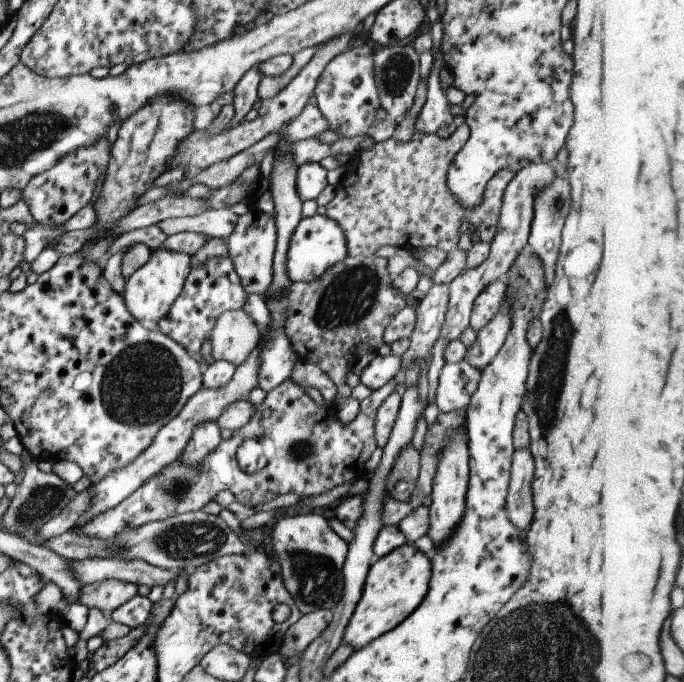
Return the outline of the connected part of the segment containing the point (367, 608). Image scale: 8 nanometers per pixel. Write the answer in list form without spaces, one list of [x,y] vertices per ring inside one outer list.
[[[414,543],[402,544],[400,548],[394,548],[386,556],[376,559],[370,566],[360,600],[344,631],[343,642],[360,649],[398,626],[428,594],[431,570],[430,557],[420,552]]]

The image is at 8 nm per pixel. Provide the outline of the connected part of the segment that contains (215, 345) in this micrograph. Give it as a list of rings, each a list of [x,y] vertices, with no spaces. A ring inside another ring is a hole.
[[[238,308],[218,317],[210,339],[214,361],[230,360],[234,366],[240,366],[258,347],[261,334],[248,312]]]

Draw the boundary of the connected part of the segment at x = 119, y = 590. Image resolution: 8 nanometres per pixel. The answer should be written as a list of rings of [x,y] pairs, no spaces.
[[[104,580],[104,582],[82,586],[81,598],[78,603],[90,608],[98,607],[102,612],[112,612],[120,608],[124,602],[134,598],[138,592],[136,584],[120,582],[119,580]]]

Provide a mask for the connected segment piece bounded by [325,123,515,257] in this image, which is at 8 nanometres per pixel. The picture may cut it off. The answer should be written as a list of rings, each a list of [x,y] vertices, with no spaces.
[[[466,123],[445,139],[436,133],[415,132],[410,142],[388,139],[349,158],[335,188],[335,196],[325,206],[327,216],[336,220],[346,234],[347,254],[374,256],[384,246],[409,250],[440,247],[450,252],[458,244],[463,221],[476,227],[482,241],[492,242],[498,230],[503,194],[515,172],[510,168],[496,172],[486,185],[484,200],[478,208],[464,208],[458,204],[458,198],[446,184],[448,168],[469,134]]]

